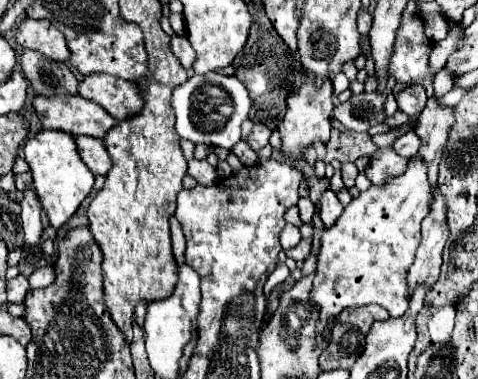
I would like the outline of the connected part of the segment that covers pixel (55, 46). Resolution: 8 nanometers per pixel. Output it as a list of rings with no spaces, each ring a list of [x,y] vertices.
[[[26,17],[18,27],[16,27],[16,43],[20,47],[40,51],[42,55],[54,59],[54,61],[68,61],[70,51],[66,47],[64,35],[50,25],[46,19],[30,19]]]

